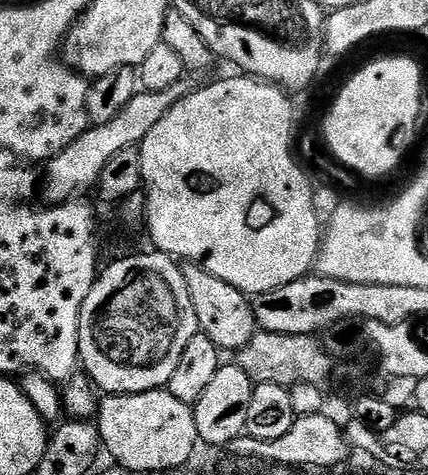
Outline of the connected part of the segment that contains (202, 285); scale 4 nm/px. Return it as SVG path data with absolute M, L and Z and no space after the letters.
M189 262L181 265L184 282L188 282L188 298L192 298L192 306L196 310L196 322L199 332L203 332L216 346L226 354L237 353L239 348L248 346L254 336L256 325L251 301L245 292L236 290L236 286L228 286L224 278L216 278L216 274L208 274L199 264Z

